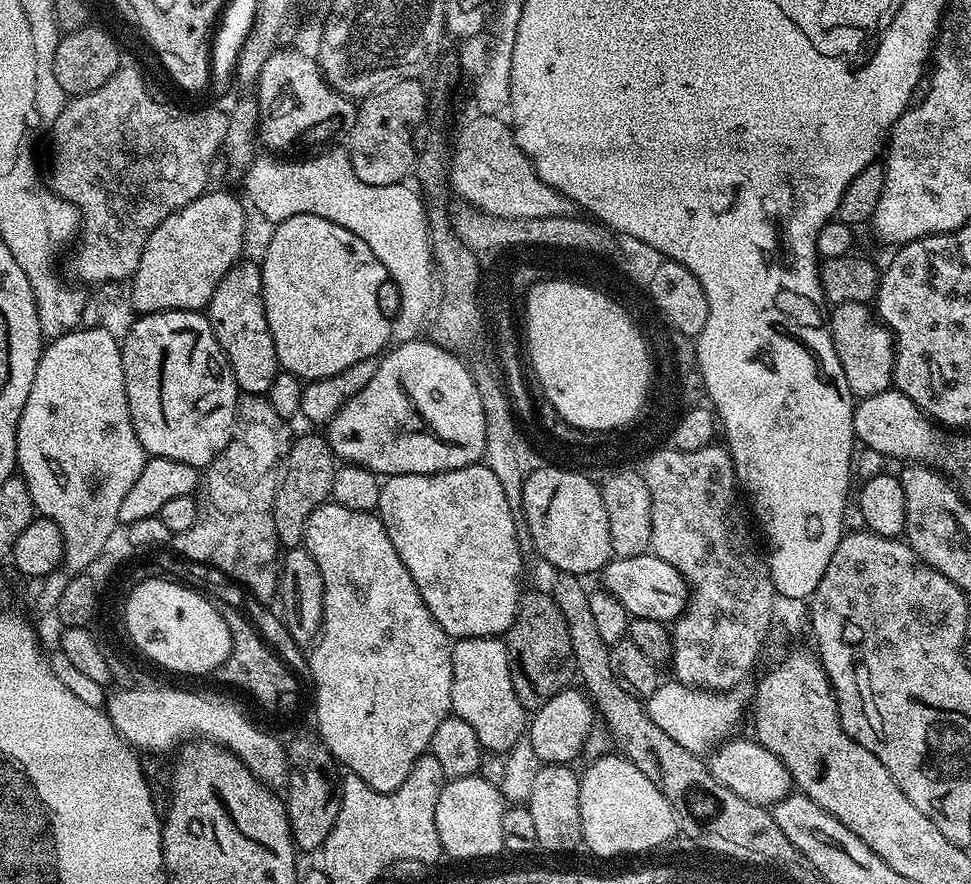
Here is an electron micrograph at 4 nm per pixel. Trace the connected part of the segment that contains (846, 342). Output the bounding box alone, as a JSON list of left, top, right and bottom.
[830,301,897,398]

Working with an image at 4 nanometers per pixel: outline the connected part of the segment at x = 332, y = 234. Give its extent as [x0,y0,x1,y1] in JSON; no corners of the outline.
[260,214,392,381]

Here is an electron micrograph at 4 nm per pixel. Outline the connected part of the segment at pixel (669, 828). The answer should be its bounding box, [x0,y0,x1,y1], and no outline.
[580,754,676,856]

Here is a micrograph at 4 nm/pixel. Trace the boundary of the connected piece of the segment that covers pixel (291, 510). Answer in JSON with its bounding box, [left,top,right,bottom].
[274,435,337,549]

